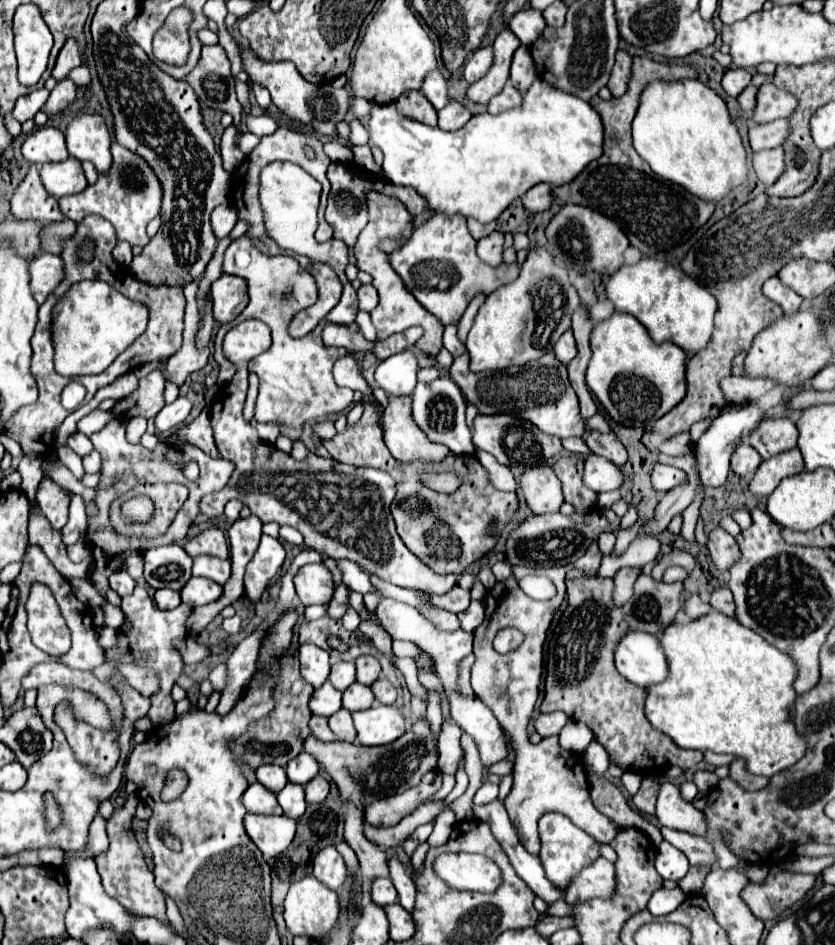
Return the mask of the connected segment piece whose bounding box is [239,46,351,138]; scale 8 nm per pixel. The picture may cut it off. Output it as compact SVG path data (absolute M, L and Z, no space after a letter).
M239 46L241 52L241 60L243 60L243 70L249 74L249 80L253 84L261 84L269 90L273 104L287 114L293 120L299 120L303 124L313 126L319 134L323 136L335 136L337 138L337 122L341 122L351 106L349 100L349 92L345 88L333 88L331 84L313 84L307 82L297 68L293 66L293 62L267 62L261 60L251 48L247 46Z

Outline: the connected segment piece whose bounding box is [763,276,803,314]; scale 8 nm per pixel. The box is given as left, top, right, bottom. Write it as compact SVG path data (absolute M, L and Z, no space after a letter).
M775 276L775 278L769 278L769 280L763 284L763 294L765 294L769 300L773 300L775 304L779 304L785 314L797 312L797 310L801 308L801 302L803 302L803 298L797 296L797 294L795 294L793 290L789 290L787 286L783 286L777 276Z

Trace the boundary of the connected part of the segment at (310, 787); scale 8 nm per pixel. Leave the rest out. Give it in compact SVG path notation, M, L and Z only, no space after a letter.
M315 776L309 784L305 784L305 796L309 804L319 804L329 794L329 782L323 776Z

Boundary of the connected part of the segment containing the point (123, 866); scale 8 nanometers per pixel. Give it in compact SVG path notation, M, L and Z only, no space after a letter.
M129 794L125 804L113 812L113 818L107 822L107 834L111 840L109 852L101 854L95 862L103 880L103 888L109 896L117 898L127 910L135 914L145 914L145 916L155 916L161 918L163 922L167 920L165 916L165 894L155 886L155 876L147 868L145 858L141 848L137 846L133 832L125 834L125 826L131 826L131 818L135 816L135 806L137 806L137 796Z

